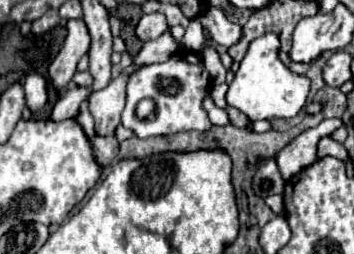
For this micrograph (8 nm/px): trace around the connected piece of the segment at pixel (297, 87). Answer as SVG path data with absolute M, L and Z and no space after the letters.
M267 33L255 41L251 41L245 59L235 73L235 79L227 91L227 103L239 111L243 111L249 119L275 119L275 117L295 117L309 95L309 79L305 75L295 75L277 59L279 39L273 33Z

